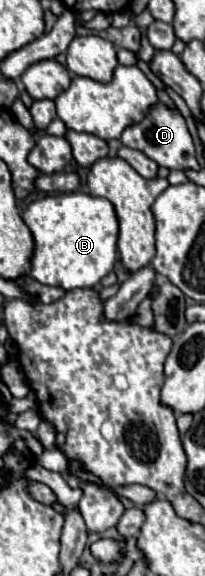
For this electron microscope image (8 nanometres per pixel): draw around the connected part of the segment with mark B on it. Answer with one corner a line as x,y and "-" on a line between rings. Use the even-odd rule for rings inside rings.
86,192
50,194
34,200
22,212
22,220
34,238
30,276
38,282
64,290
94,288
112,272
118,256
118,218
110,200

